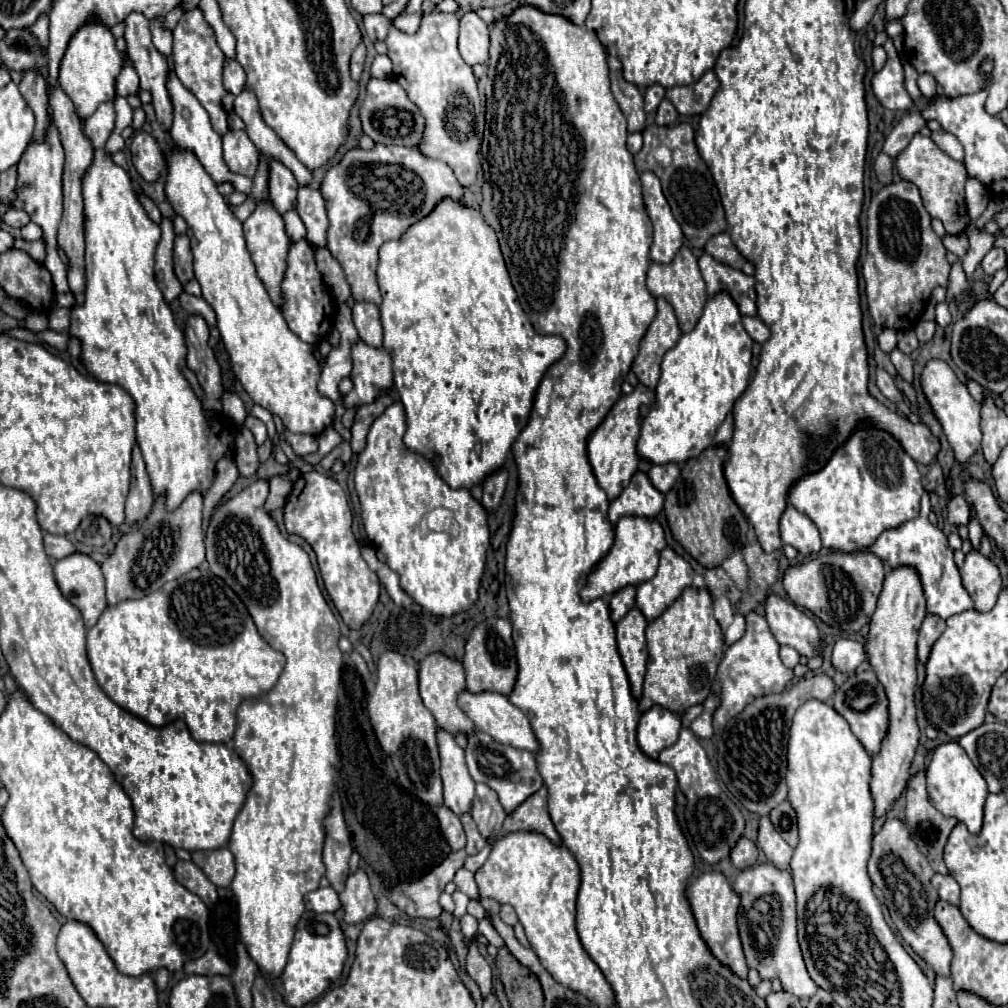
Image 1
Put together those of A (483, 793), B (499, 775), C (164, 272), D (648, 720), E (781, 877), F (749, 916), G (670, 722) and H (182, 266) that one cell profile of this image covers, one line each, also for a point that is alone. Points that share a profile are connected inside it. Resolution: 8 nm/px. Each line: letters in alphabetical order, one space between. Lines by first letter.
A
B
C
D G
E F
H

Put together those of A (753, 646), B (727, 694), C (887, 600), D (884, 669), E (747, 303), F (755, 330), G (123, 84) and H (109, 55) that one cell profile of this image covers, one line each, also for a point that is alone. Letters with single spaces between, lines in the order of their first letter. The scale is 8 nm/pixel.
A B
C D
E
F
G
H

